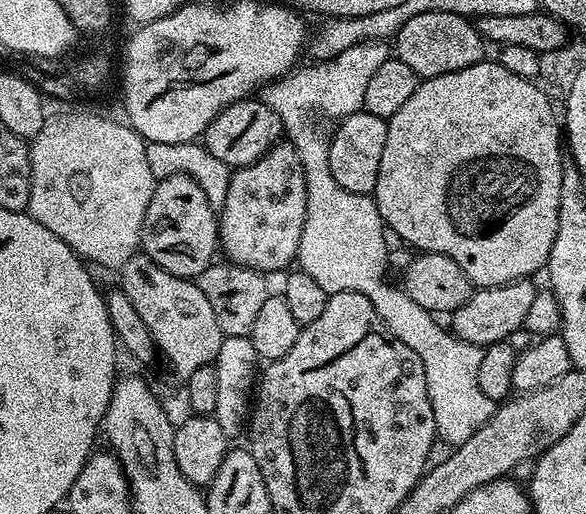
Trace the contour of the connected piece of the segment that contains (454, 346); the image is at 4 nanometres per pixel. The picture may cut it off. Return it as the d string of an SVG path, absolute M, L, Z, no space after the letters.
M369 42L350 46L350 50L342 50L329 60L319 62L308 62L308 65L297 67L286 76L271 83L264 84L262 88L262 99L266 106L270 106L278 114L278 118L284 123L284 130L287 139L298 150L298 158L302 162L302 174L306 176L306 222L302 226L302 238L300 239L300 254L298 257L299 267L322 290L328 293L334 292L357 292L362 294L378 310L378 318L418 358L422 358L422 366L426 370L426 386L428 387L428 397L430 406L434 410L436 419L436 434L441 441L445 440L448 446L455 446L466 442L470 434L474 434L476 428L480 428L491 418L494 411L494 402L482 394L482 389L478 386L478 366L482 363L484 348L478 344L471 344L465 340L458 340L452 335L447 327L439 324L437 317L431 312L422 310L410 294L404 292L403 287L391 284L384 280L384 267L387 266L388 244L384 241L386 236L386 225L380 217L380 211L372 196L354 194L350 190L342 190L338 182L334 182L334 174L330 174L330 154L328 153L329 133L324 133L324 128L320 125L320 116L336 116L343 118L361 111L366 98L366 86L370 78L382 67L382 62L390 58L390 48L384 42Z

